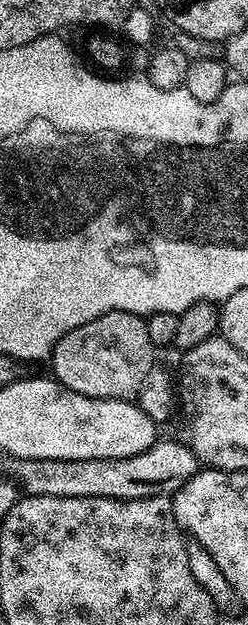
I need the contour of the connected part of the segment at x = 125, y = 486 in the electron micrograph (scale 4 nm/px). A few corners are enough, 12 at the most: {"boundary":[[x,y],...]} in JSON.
{"boundary":[[182,441],[130,458],[20,460],[29,496],[170,496],[200,470]]}

